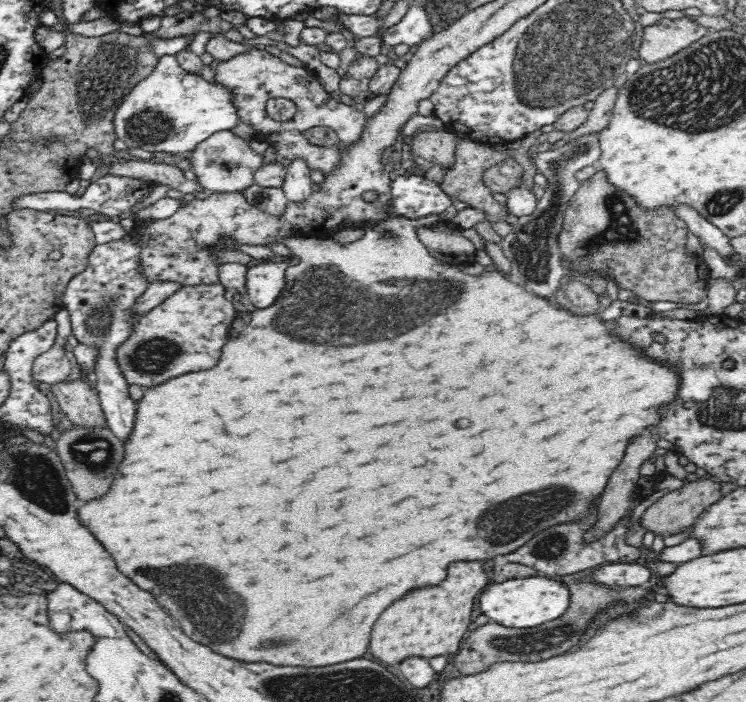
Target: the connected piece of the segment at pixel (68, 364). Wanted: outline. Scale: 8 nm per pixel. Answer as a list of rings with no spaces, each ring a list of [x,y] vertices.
[[[63,308],[54,318],[58,324],[56,344],[50,351],[35,358],[32,369],[36,382],[50,385],[69,380],[75,376],[77,369],[68,346],[68,337],[71,335],[70,315]]]

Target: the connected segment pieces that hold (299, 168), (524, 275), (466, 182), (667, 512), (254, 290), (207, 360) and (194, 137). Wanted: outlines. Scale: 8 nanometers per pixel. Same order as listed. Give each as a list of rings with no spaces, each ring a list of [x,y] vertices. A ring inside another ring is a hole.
[[[294,158],[288,166],[281,186],[287,199],[292,202],[304,202],[312,194],[313,182],[310,179],[310,169],[305,160]]]
[[[599,132],[578,136],[557,149],[529,154],[530,160],[547,178],[547,189],[532,214],[518,217],[513,229],[500,242],[504,255],[508,257],[511,270],[508,277],[512,282],[526,286],[528,291],[554,300],[556,290],[560,288],[566,269],[562,267],[561,250],[558,246],[558,235],[568,208],[568,203],[581,183],[576,180],[575,173],[586,166],[596,166],[601,155]]]
[[[468,138],[459,141],[454,156],[455,160],[452,166],[442,166],[445,175],[439,184],[440,188],[449,196],[454,196],[473,208],[484,210],[488,221],[506,222],[509,211],[492,197],[492,190],[482,182],[482,175],[492,166],[502,164],[504,160],[510,160],[510,156],[496,151],[492,146]]]
[[[691,477],[681,488],[666,493],[649,506],[642,514],[640,521],[642,526],[646,528],[646,532],[650,531],[654,534],[661,534],[662,536],[674,535],[682,532],[684,528],[693,525],[699,514],[708,508],[711,503],[720,500],[722,496],[720,480],[712,477],[711,479]]]
[[[257,260],[254,266],[248,266],[245,287],[247,288],[250,309],[265,309],[276,302],[285,285],[285,270],[287,268],[287,263],[262,262]]]
[[[222,283],[183,286],[140,317],[132,335],[116,353],[128,385],[135,384],[146,390],[174,376],[216,366],[220,350],[230,338],[228,330],[237,318],[232,301],[224,297],[224,292]]]
[[[168,54],[160,57],[154,70],[125,95],[113,121],[117,138],[129,148],[172,154],[191,152],[214,132],[231,130],[238,122],[240,117],[231,90],[186,72],[175,55]]]

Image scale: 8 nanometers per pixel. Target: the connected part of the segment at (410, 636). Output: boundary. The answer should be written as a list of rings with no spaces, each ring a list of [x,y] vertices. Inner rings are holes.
[[[452,562],[444,582],[436,586],[424,586],[408,592],[400,602],[394,602],[378,618],[372,630],[370,654],[381,664],[396,667],[410,656],[432,658],[453,656],[460,650],[460,642],[468,632],[472,620],[472,608],[476,596],[488,584],[482,562]]]

